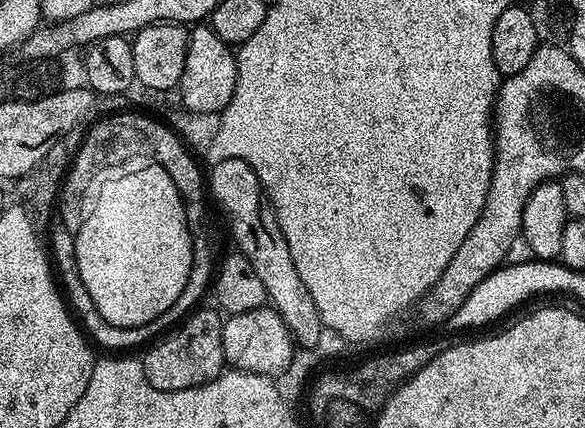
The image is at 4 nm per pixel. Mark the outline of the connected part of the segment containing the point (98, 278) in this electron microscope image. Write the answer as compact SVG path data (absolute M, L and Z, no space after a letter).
M138 169L138 173L102 185L92 211L74 236L82 285L86 285L90 301L94 301L100 316L110 325L134 327L154 321L178 301L188 284L193 235L188 231L184 198L178 193L174 181L161 172Z

